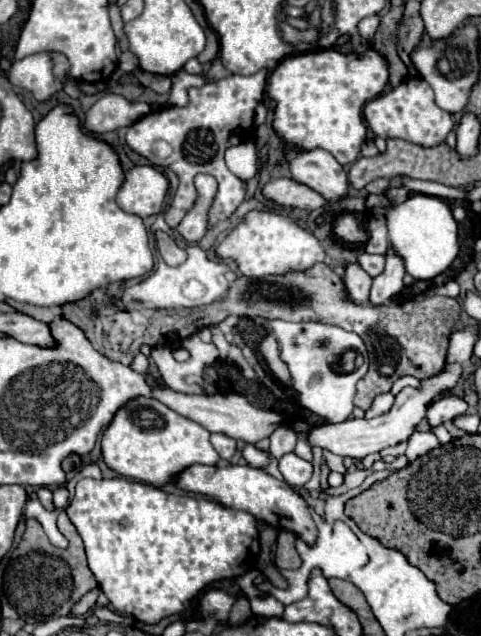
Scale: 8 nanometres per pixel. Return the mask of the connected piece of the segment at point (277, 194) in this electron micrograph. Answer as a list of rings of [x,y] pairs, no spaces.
[[[294,178],[270,180],[262,192],[266,198],[274,200],[280,206],[318,210],[330,204],[330,200],[322,198],[322,194],[318,194],[316,190],[310,190],[308,186],[302,186],[302,182],[296,182]]]

